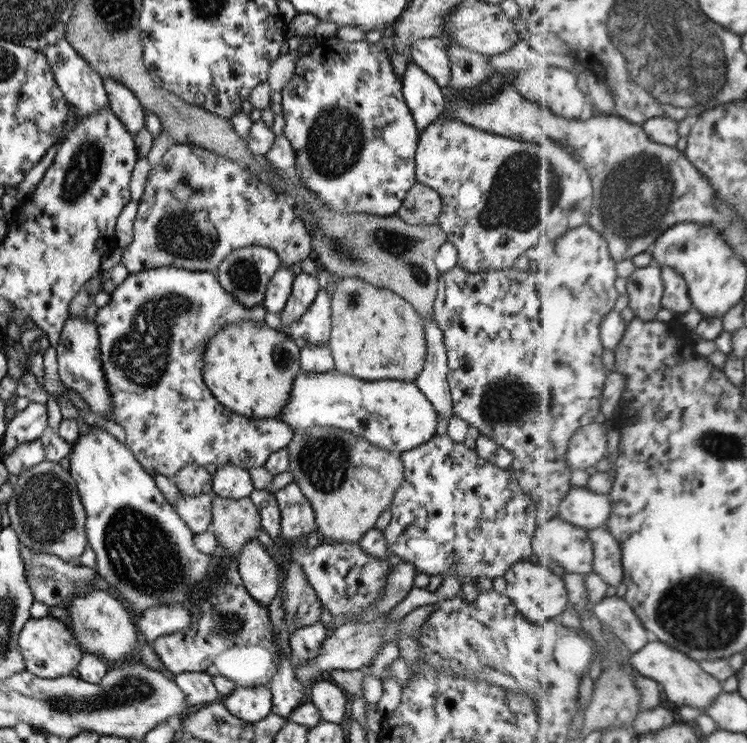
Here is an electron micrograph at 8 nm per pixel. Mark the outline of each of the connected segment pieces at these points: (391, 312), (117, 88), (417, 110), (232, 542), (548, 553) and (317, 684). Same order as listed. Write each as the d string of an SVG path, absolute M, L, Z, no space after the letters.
M338 277L336 278L336 284L333 289L330 290L331 303L331 337L327 347L330 349L333 361L335 362L334 368L337 372L342 372L343 374L350 374L350 376L356 376L356 378L366 381L372 380L402 380L415 382L416 378L422 372L423 366L425 365L425 358L427 355L427 342L425 339L425 326L424 320L421 316L414 310L414 307L407 301L404 300L400 295L392 292L388 289L378 288L368 284L366 281L359 279L358 277Z
M104 78L105 91L112 113L121 120L126 131L134 138L144 128L144 108L134 93L123 84Z
M409 61L402 77L402 95L418 132L424 132L440 115L446 113L446 103L439 84L414 61Z
M215 493L212 496L210 530L225 554L235 554L238 557L244 545L257 538L260 532L261 518L258 509L250 497L232 500Z
M560 516L550 522L538 521L531 545L534 560L538 562L550 562L570 573L587 575L595 571L596 549L590 530L576 526Z
M329 680L313 681L308 688L308 702L318 708L318 713L322 717L322 721L325 722L342 725L342 721L349 717L350 701L346 692Z

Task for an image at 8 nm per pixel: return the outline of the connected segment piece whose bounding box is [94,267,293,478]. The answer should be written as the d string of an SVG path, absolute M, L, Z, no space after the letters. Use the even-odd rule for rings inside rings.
M160 267L129 273L124 282L116 285L110 298L104 307L98 309L97 317L94 321L99 332L102 370L104 371L106 383L108 383L108 388L111 392L111 401L113 402L113 406L115 406L111 418L124 428L124 432L126 432L125 445L133 452L135 459L144 468L150 471L154 469L158 474L163 474L168 478L174 476L186 465L204 466L204 464L216 464L217 468L220 468L231 464L232 466L249 469L263 466L270 454L277 450L287 448L287 444L293 437L293 430L288 423L281 421L280 418L277 417L252 419L236 414L228 407L220 404L220 401L211 393L211 390L203 380L204 348L206 348L206 344L208 344L220 330L223 330L225 326L233 322L240 322L241 320L253 320L254 322L259 322L259 324L268 323L268 325L274 325L276 323L276 319L273 318L272 313L269 313L262 304L254 305L252 308L244 306L240 301L236 300L235 296L232 296L232 293L225 291L224 288L221 287L220 281L214 272L192 272L185 268L178 267Z

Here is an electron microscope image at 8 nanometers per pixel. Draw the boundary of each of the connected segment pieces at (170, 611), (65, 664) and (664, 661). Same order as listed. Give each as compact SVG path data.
M160 605L146 609L135 624L138 624L146 641L151 643L168 634L188 632L192 627L192 618L186 606Z
M51 616L38 620L30 618L19 635L18 647L24 659L25 668L40 678L58 678L73 674L83 658L84 652L72 636L73 630L58 618Z
M656 638L641 652L634 655L632 664L644 676L661 683L669 700L679 706L692 706L706 710L724 692L724 682L706 671L700 662Z

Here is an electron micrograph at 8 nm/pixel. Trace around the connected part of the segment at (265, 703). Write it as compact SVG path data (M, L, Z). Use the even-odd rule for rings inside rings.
M266 685L236 688L221 701L235 718L256 723L272 713L272 693Z

